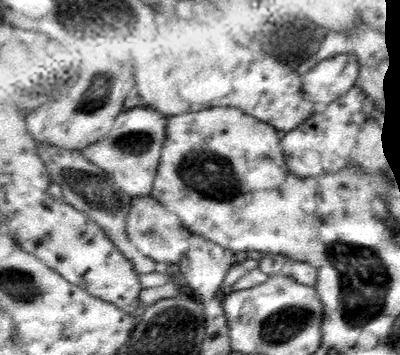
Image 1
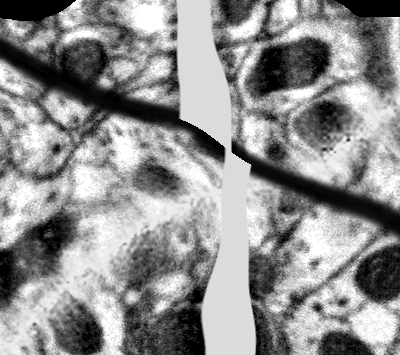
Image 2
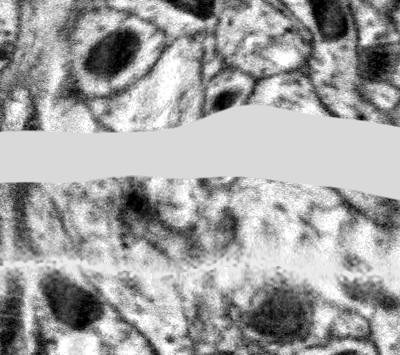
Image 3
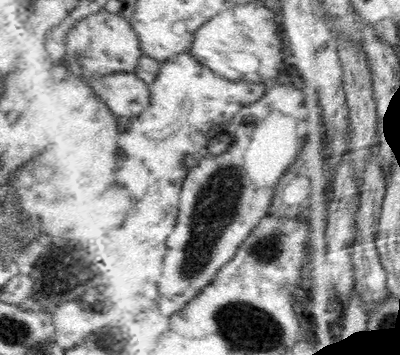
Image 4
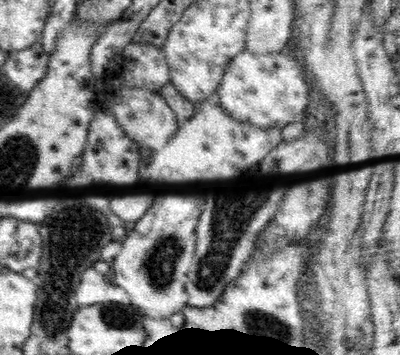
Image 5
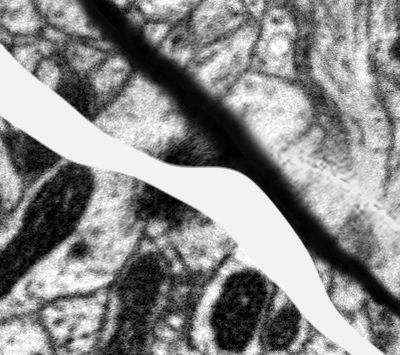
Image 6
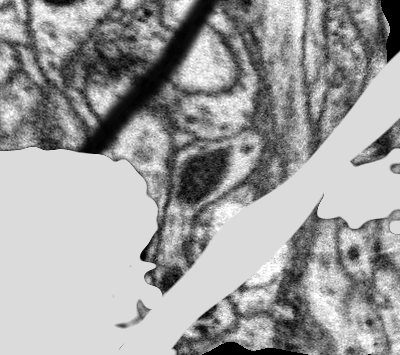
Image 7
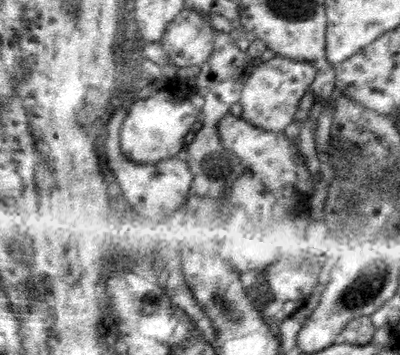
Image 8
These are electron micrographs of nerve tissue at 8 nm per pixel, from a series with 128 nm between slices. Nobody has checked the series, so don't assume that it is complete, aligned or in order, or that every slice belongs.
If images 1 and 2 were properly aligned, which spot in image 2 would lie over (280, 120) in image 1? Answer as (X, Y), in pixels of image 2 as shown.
(77, 122)

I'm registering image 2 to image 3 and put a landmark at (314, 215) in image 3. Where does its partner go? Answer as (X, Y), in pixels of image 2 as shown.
(110, 176)

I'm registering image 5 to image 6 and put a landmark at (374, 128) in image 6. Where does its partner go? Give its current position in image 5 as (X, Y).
(348, 124)

